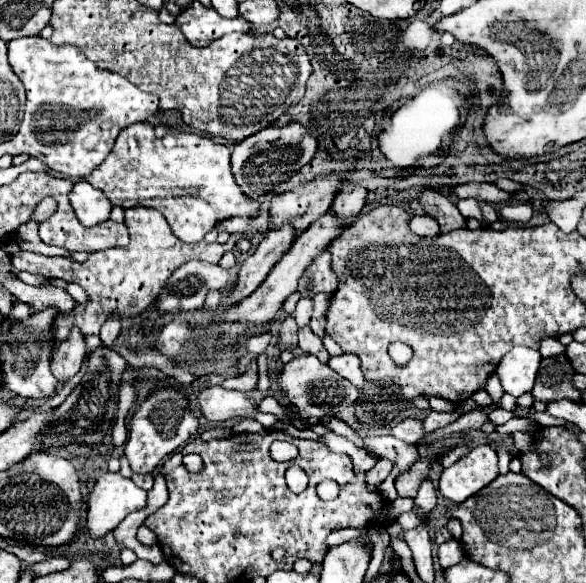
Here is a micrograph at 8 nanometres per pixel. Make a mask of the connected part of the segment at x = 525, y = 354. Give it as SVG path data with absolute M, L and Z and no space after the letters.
M529 347L511 349L497 367L497 377L505 393L513 397L529 393L535 385L539 363L541 363L539 351L529 349Z

